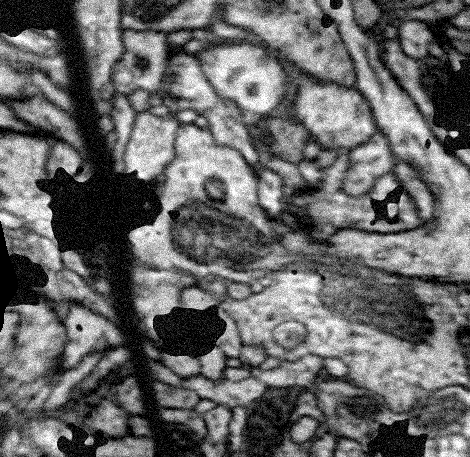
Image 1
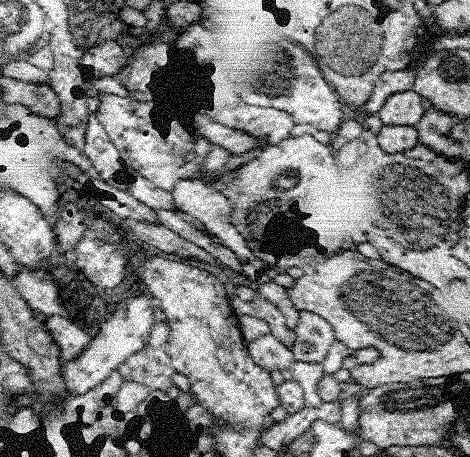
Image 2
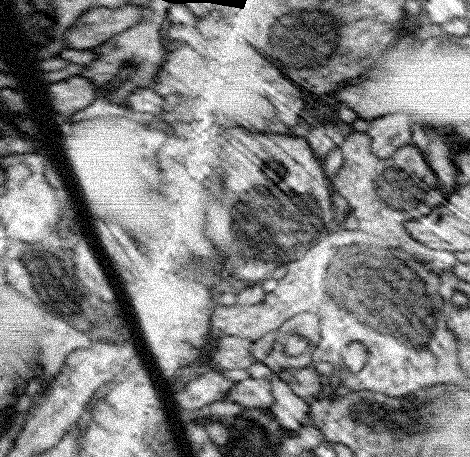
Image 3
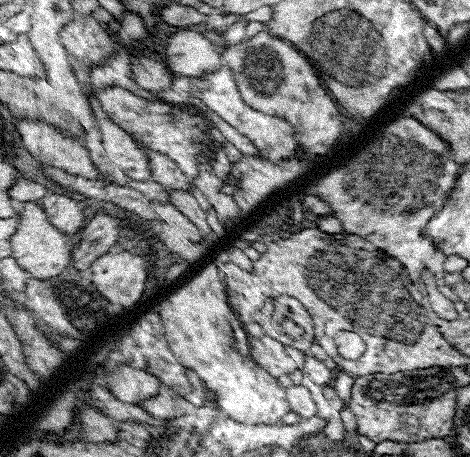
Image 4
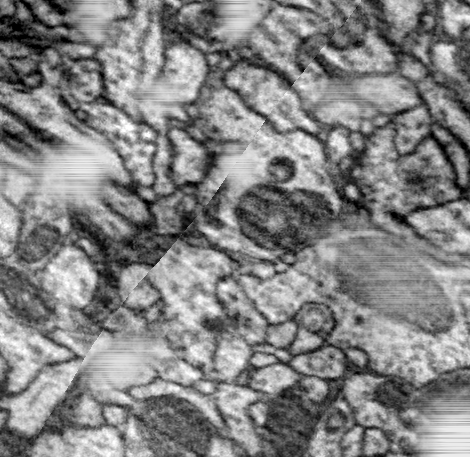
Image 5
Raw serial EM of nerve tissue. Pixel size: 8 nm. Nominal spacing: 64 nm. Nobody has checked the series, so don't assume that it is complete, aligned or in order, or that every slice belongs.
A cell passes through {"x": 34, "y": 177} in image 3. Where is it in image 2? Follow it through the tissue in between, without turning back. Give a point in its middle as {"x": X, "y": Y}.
{"x": 21, "y": 228}

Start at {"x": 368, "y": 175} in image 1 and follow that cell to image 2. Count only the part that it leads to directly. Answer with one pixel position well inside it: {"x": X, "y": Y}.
{"x": 392, "y": 139}

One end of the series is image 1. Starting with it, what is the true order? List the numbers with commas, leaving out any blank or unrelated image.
1, 5, 3, 4, 2

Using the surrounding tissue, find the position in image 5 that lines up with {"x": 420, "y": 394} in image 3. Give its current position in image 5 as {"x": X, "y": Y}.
{"x": 447, "y": 377}

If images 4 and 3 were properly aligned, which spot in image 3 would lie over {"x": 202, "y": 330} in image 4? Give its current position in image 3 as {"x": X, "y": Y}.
{"x": 169, "y": 348}

